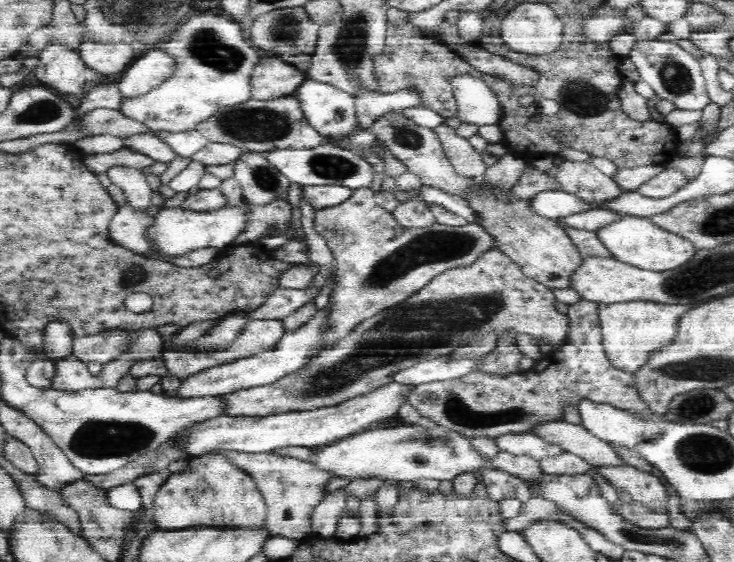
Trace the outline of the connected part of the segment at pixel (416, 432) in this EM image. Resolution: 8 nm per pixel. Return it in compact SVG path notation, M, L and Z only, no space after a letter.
M406 424L400 428L376 428L353 434L345 439L326 445L314 457L318 466L331 470L335 476L376 476L382 479L396 479L412 481L420 476L448 481L456 475L474 473L478 477L478 470L490 468L476 451L470 449L468 439L462 435L436 425L425 428L416 424Z

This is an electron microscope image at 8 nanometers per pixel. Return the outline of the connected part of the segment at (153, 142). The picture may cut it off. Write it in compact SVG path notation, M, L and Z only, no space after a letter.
M144 130L144 132L130 132L123 137L124 146L131 150L139 150L151 156L154 161L169 163L176 158L177 152L170 146L165 138L158 136L156 132Z

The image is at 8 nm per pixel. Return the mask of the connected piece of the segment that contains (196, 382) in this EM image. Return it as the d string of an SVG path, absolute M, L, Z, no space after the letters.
M326 309L319 313L301 329L294 330L294 334L285 334L283 338L271 349L248 357L235 358L230 362L222 362L216 366L210 366L206 370L188 374L186 378L180 379L180 386L172 394L174 399L191 399L221 396L229 392L270 384L284 374L304 366L308 358L315 352L317 345L321 342L322 332L320 328L326 322Z

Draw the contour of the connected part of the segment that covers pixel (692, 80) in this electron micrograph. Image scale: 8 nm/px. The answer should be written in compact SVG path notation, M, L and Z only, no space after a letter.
M636 41L628 57L634 62L641 80L646 81L657 92L657 97L671 100L680 109L703 109L710 97L706 93L706 80L698 59L672 41Z

